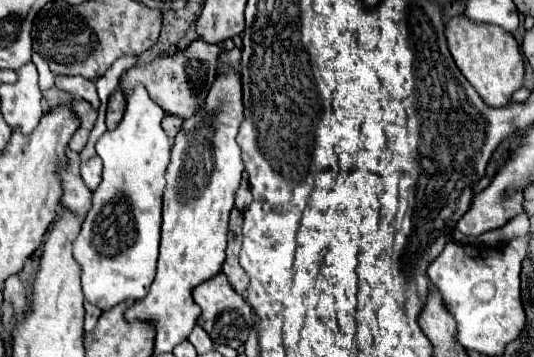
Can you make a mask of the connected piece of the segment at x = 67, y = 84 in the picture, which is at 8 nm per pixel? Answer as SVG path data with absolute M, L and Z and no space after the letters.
M56 77L56 87L70 93L72 97L86 99L94 109L100 107L100 99L96 95L96 85L82 77Z

